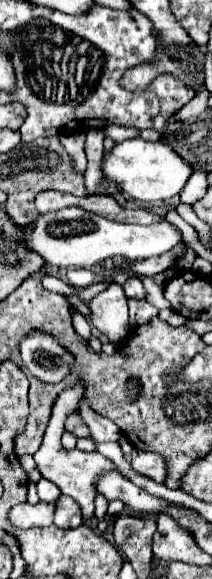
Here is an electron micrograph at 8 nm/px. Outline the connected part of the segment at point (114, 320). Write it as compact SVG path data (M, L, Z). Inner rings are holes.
M112 283L107 290L97 294L91 302L91 320L95 328L105 334L113 344L119 342L119 338L125 338L129 334L129 316L127 316L127 298L123 294L123 288L117 283Z

